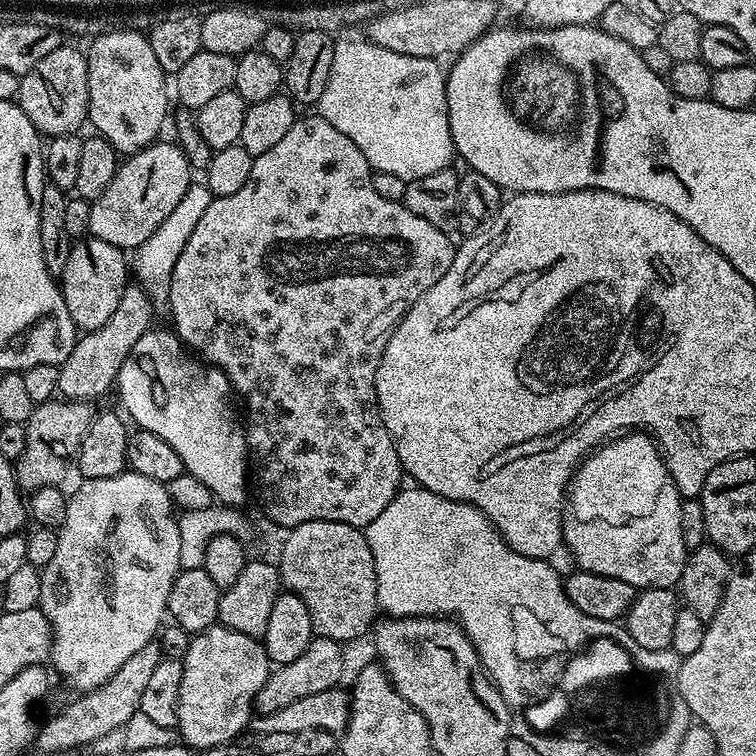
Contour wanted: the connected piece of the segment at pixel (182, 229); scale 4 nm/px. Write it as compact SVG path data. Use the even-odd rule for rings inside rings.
M193 183L192 187L186 190L186 194L182 194L182 202L174 206L174 210L162 222L162 226L158 226L158 230L154 230L154 234L150 234L150 238L146 238L146 242L142 242L142 246L135 249L135 281L146 290L146 294L154 302L167 301L174 274L174 262L178 262L178 254L182 254L182 246L186 246L190 234L194 234L194 226L198 226L198 221L202 219L202 214L206 214L206 206L210 206L212 199L214 199L212 191L203 183Z

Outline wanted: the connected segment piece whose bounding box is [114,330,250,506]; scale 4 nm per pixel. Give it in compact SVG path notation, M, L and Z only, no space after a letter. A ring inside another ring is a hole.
M149 330L134 342L126 362L122 362L120 373L116 375L115 391L120 391L120 400L127 419L137 429L158 434L182 458L184 471L210 486L213 497L224 506L240 506L250 496L250 457L248 438L245 429L236 421L236 412L232 409L234 393L226 374L215 364L209 364L197 358L181 342L175 331L156 332Z

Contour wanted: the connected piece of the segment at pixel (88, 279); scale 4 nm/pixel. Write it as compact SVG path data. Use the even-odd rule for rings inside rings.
M93 236L77 239L73 243L70 258L66 258L66 270L59 273L58 283L64 293L66 310L70 310L70 318L74 318L81 333L106 326L118 302L122 302L122 294L130 283L130 264L124 261L124 256L121 249Z

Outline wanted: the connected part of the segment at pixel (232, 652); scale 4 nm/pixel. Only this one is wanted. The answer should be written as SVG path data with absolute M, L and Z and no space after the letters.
M213 626L197 632L182 661L182 690L178 690L178 736L190 748L209 748L226 744L248 725L254 716L256 692L262 690L270 671L270 661L259 639L239 633L238 630Z

